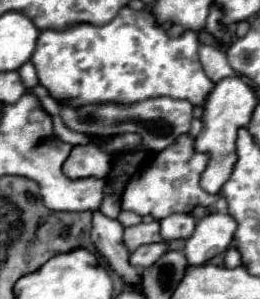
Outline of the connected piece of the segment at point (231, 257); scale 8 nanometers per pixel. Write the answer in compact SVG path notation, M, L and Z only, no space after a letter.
M229 247L229 249L227 249L227 253L225 253L223 267L233 269L233 267L239 267L239 265L243 265L243 263L241 263L241 253L239 253L235 247Z

